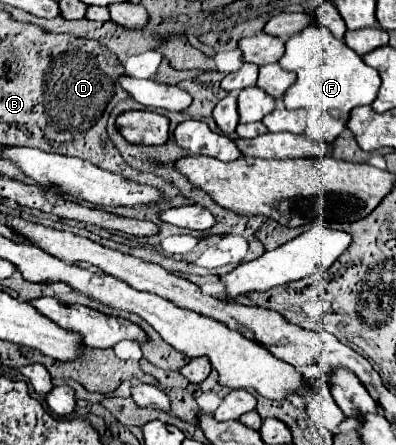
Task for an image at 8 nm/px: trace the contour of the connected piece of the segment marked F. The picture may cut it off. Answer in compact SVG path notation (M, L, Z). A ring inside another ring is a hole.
M314 22L302 32L286 40L286 52L280 58L282 68L294 68L296 82L284 94L286 108L306 108L321 112L321 123L312 120L304 131L304 136L312 140L324 140L332 143L338 134L346 128L350 110L362 104L372 104L380 88L380 76L374 68L366 66L364 60L346 46L344 40L332 36L328 28Z

